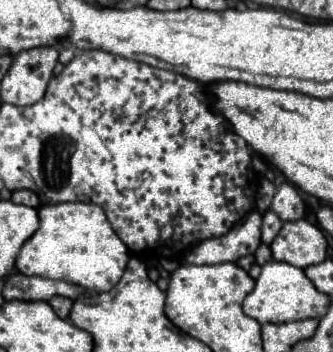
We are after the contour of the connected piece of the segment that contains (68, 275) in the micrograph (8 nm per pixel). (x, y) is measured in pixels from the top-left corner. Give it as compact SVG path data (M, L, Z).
M54 203L38 209L40 227L22 245L16 269L24 275L40 275L80 285L86 291L110 291L122 277L130 259L128 247L112 231L106 213L94 203Z

